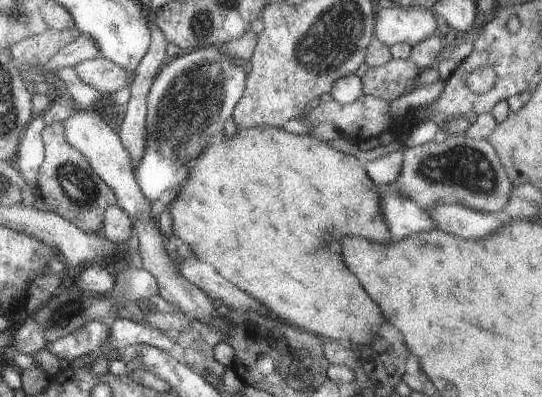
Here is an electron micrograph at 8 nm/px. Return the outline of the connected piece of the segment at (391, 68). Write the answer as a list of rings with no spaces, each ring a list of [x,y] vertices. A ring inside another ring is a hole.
[[[391,57],[386,63],[368,67],[364,71],[360,77],[361,90],[366,95],[391,102],[416,87],[414,79],[418,77],[419,72],[418,67],[408,58]]]

